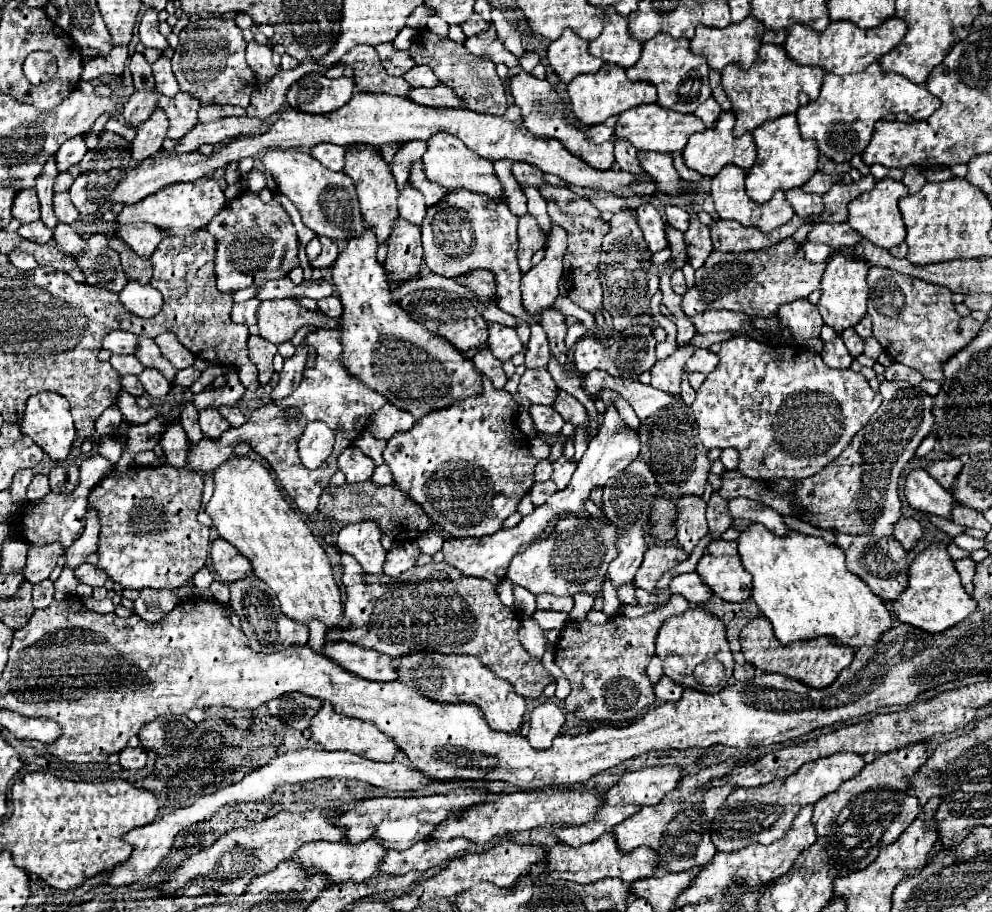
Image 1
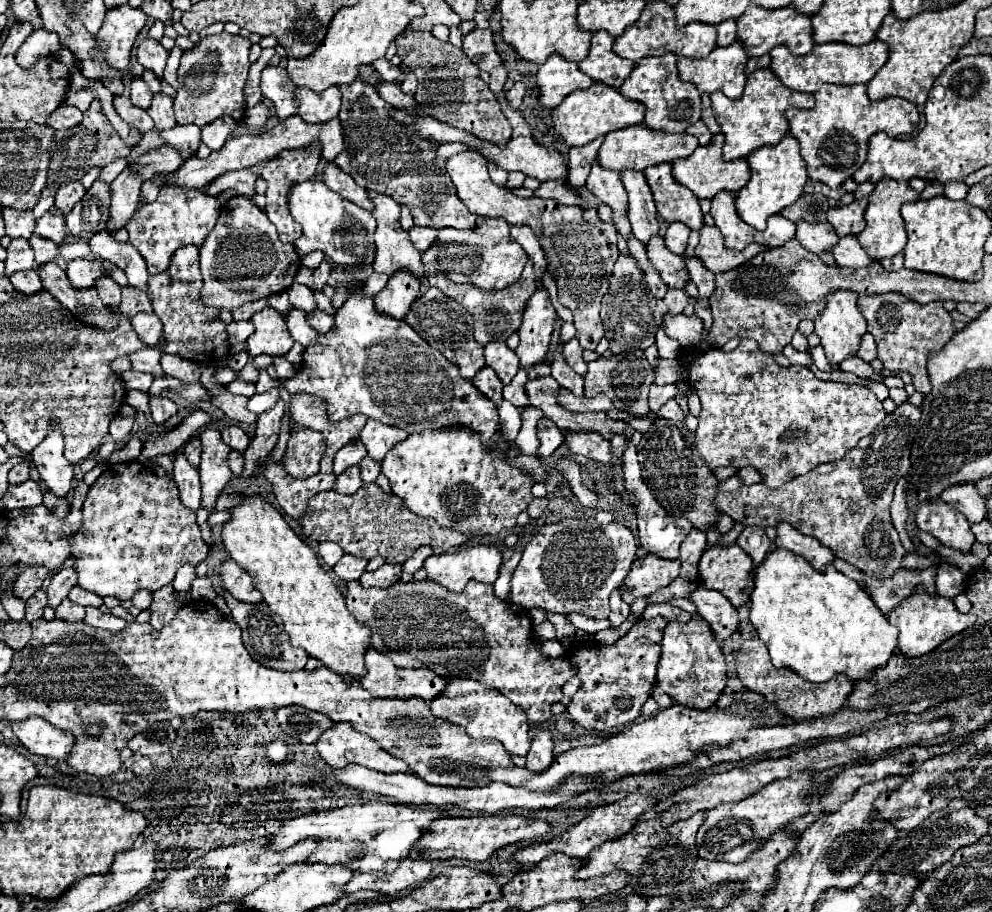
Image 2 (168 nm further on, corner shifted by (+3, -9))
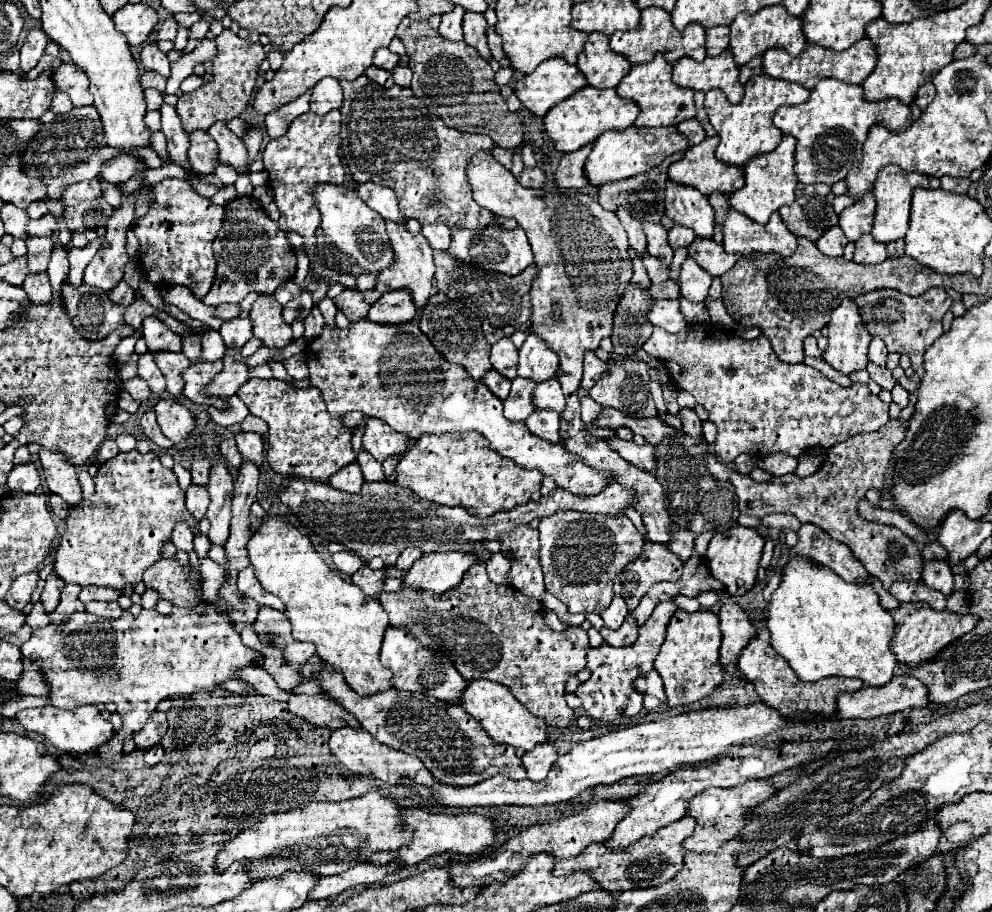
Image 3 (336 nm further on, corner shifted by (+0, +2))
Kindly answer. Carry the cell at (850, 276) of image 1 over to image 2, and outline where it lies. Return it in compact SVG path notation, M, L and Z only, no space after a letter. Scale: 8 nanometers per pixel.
M833 291L827 295L825 309L815 319L815 333L821 337L821 345L831 363L841 363L845 357L855 355L861 335L865 333L865 319L857 309L857 299L859 295L855 295L855 291Z

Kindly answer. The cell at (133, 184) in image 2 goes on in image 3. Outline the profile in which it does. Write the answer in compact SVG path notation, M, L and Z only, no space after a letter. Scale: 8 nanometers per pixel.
M124 196L122 208L114 210L106 226L104 244L100 252L92 258L92 262L86 266L84 272L84 284L102 288L108 292L114 288L122 276L124 276L124 266L128 262L126 254L126 232L132 226L134 220L134 206L132 198Z

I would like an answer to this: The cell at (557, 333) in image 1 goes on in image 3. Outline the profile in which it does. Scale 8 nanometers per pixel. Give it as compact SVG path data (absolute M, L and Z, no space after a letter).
M586 352L586 358L584 358L584 378L582 378L582 388L590 390L596 380L602 378L602 374L606 374L606 362L598 360L594 352Z

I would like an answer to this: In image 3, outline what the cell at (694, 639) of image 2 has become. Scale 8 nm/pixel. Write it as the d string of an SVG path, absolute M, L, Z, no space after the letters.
M678 610L670 624L666 640L656 656L654 668L660 672L664 680L666 704L670 708L688 706L706 698L714 688L718 688L724 680L724 672L718 664L718 648L720 648L720 620L712 610L698 610L698 612L684 612Z

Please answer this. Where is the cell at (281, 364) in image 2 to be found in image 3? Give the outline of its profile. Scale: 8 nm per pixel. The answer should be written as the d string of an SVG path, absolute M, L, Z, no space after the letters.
M292 356L292 358L284 360L284 368L296 380L304 380L308 376L308 368L306 368L306 358L304 356Z

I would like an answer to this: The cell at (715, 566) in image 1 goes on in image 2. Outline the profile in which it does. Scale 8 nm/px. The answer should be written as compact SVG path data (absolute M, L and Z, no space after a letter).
M735 543L727 547L709 547L699 561L699 581L707 589L723 593L733 607L749 603L753 559Z

